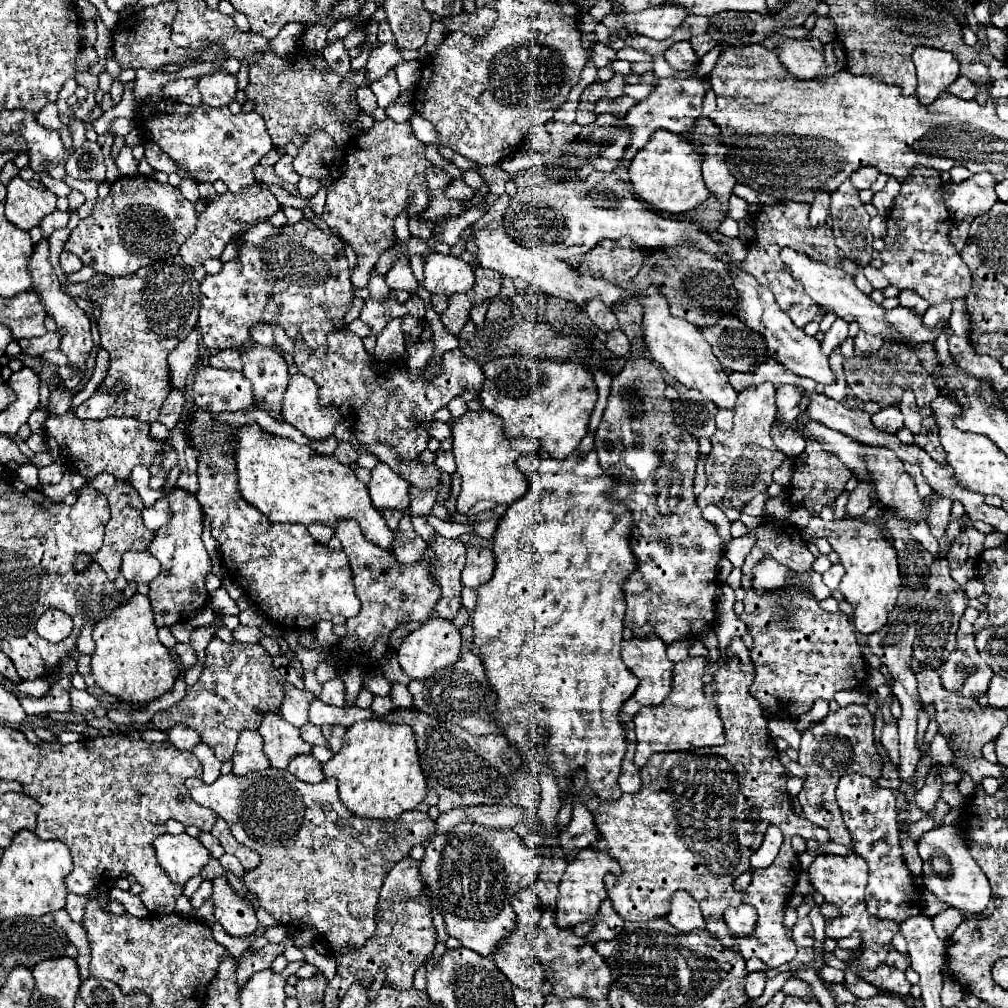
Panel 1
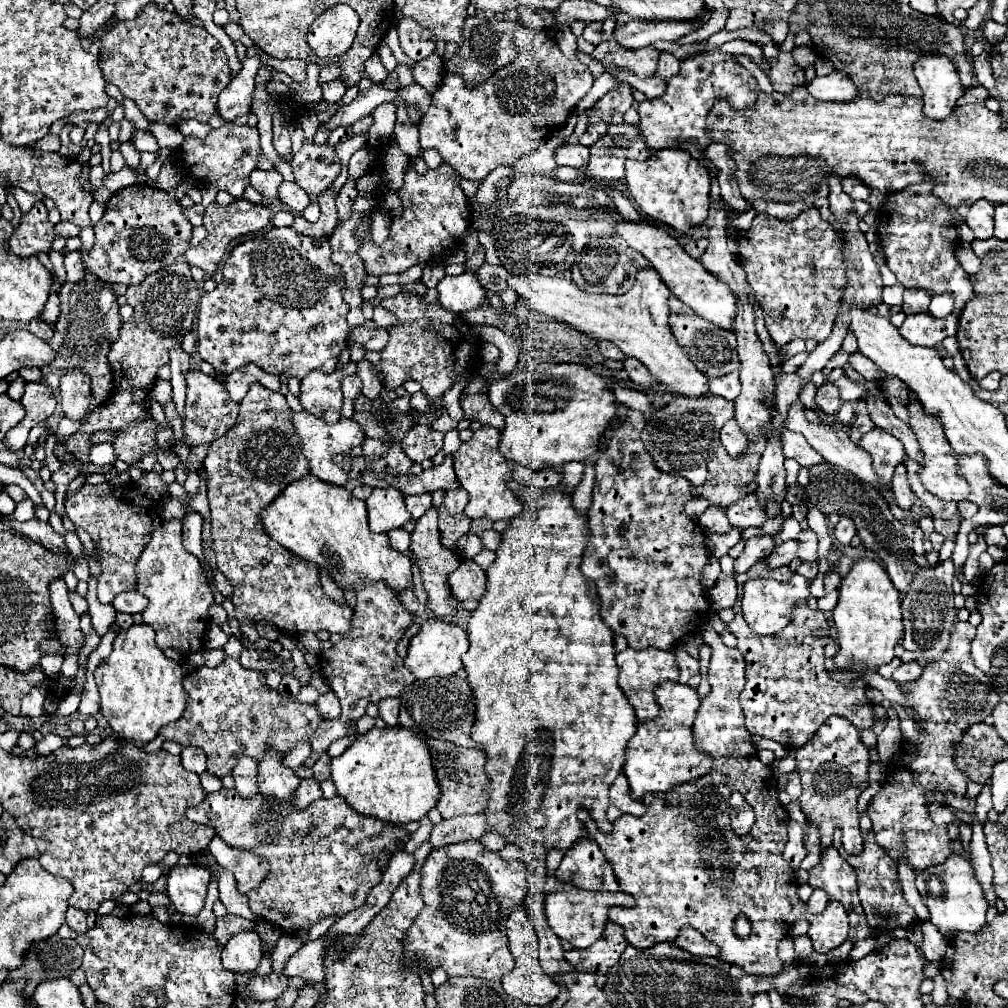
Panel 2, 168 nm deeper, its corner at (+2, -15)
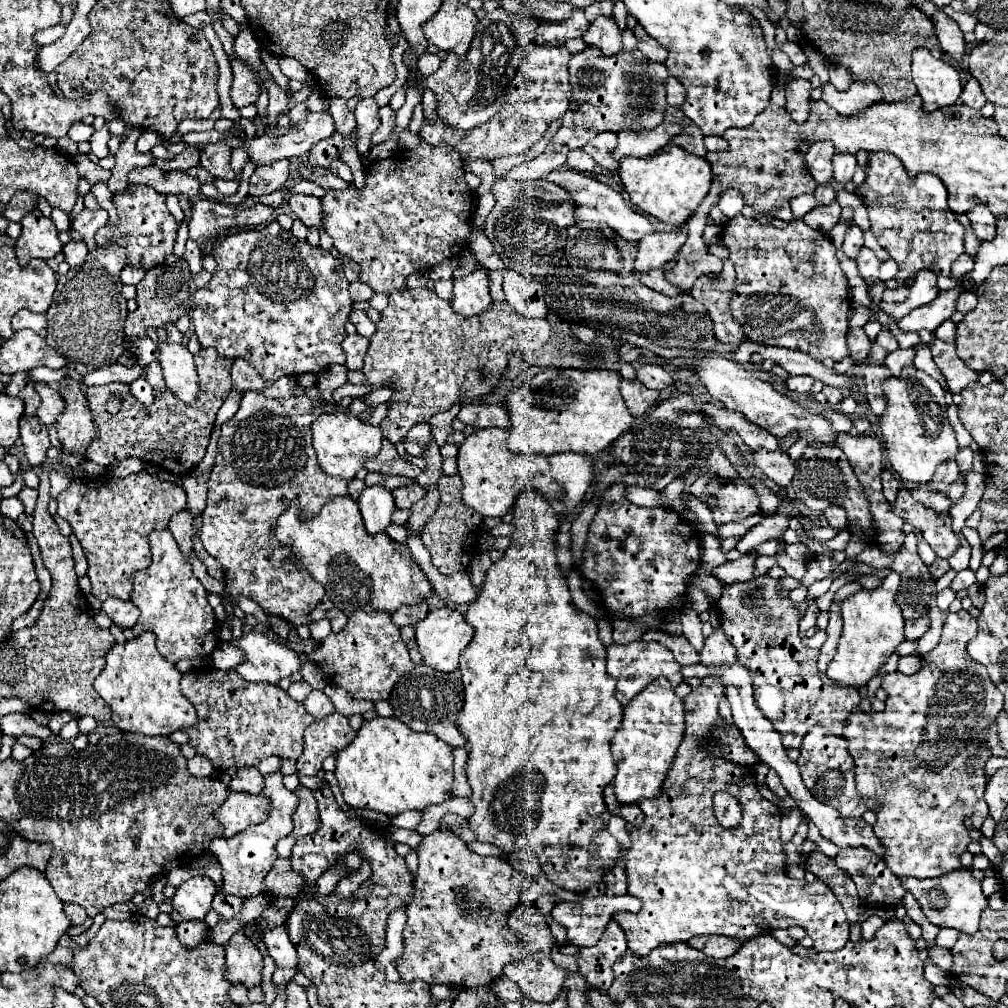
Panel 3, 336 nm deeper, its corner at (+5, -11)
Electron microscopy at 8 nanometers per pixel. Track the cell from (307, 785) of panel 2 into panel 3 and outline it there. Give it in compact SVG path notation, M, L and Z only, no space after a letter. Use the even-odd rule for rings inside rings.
M299 786L295 790L295 794L299 796L299 806L293 814L293 832L291 836L295 838L301 838L301 836L307 836L311 832L317 830L317 802L315 802L315 796L313 796L313 790L305 788L305 786Z

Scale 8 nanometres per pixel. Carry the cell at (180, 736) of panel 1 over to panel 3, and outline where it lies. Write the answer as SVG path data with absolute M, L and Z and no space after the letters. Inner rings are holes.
M195 754L193 758L187 760L187 768L197 778L211 778L215 774L211 760L207 760L205 756L199 756L199 754Z

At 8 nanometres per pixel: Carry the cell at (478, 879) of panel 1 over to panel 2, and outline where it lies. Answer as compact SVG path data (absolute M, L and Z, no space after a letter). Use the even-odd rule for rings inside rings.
M466 840L432 848L420 874L426 906L406 930L402 964L424 966L430 972L444 968L450 978L474 976L502 980L514 968L506 938L506 920L524 902L528 892L524 862L506 862L496 852L486 850L478 840Z

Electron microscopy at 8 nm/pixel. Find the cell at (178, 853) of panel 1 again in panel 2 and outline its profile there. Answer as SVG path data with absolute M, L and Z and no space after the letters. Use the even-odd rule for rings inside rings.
M174 866L168 874L168 896L180 914L198 916L208 894L210 872L202 866Z

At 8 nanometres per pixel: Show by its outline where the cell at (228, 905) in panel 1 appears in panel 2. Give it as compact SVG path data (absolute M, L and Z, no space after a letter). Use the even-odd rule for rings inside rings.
M240 932L222 950L222 966L234 974L254 972L262 960L260 938L256 932Z

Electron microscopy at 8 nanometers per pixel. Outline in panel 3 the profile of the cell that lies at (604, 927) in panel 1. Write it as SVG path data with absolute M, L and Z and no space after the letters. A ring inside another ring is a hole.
M611 920L599 944L591 948L575 948L573 944L561 944L561 952L577 960L579 972L585 976L589 986L597 986L601 992L607 992L613 982L611 966L627 952L627 938L623 928L619 928L619 924Z

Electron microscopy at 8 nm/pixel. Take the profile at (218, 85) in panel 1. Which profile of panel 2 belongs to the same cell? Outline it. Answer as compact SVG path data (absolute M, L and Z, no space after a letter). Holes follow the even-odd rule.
M248 48L240 74L228 84L228 88L218 98L218 114L224 120L232 122L236 116L250 112L254 76L256 76L260 64L262 64L262 60L260 60L256 48Z

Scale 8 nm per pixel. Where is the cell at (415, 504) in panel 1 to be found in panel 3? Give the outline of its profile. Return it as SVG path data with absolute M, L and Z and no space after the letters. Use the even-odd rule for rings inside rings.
M419 484L413 486L405 486L405 488L395 488L393 496L395 496L395 504L397 508L411 508L415 502L419 502L425 496L425 488Z

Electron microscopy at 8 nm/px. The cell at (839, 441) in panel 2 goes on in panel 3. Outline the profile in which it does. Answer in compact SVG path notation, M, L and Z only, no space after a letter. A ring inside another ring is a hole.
M705 356L705 358L691 360L689 364L697 368L699 380L709 390L709 394L713 398L717 398L727 410L741 412L747 420L763 426L767 432L771 432L775 436L783 438L783 436L797 434L797 438L805 440L807 446L811 446L811 448L835 446L837 434L831 430L831 424L823 416L809 412L807 408L803 408L793 398L775 392L769 382L763 382L763 380L751 376L751 372L747 372L737 362L727 360L723 356Z

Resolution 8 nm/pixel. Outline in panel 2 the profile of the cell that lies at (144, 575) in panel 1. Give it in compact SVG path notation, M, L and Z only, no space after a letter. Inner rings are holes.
M132 590L132 592L122 592L114 598L112 606L116 608L116 612L124 612L124 614L138 614L146 608L146 596L142 596L140 592Z

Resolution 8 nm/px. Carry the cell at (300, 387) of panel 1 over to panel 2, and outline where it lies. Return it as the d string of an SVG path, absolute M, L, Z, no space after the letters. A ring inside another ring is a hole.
M298 412L298 414L294 414L294 428L298 428L298 436L302 436L302 450L310 462L312 474L322 482L346 486L348 472L342 466L334 464L334 456L338 456L338 454L346 456L352 448L364 444L366 434L360 428L360 424L352 418L340 418L336 424L326 424L322 418L316 418L308 412Z

